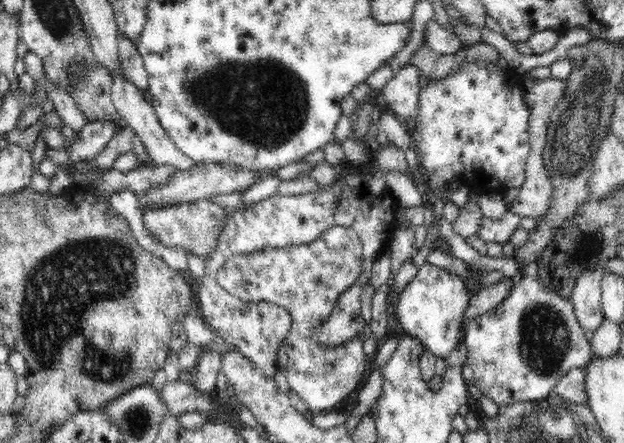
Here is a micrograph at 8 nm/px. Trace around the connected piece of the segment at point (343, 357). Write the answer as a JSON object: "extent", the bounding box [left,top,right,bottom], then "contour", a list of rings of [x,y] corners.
{"extent":[217,226,370,415],"contour":[[[333,226],[309,245],[233,255],[217,275],[217,282],[227,293],[245,302],[273,303],[289,312],[292,324],[284,343],[289,358],[285,375],[290,389],[307,402],[308,411],[314,415],[334,409],[363,383],[368,372],[370,359],[364,353],[362,332],[339,347],[313,343],[311,336],[315,327],[329,319],[341,293],[364,276],[364,262],[365,251],[356,233],[349,228]]]}

